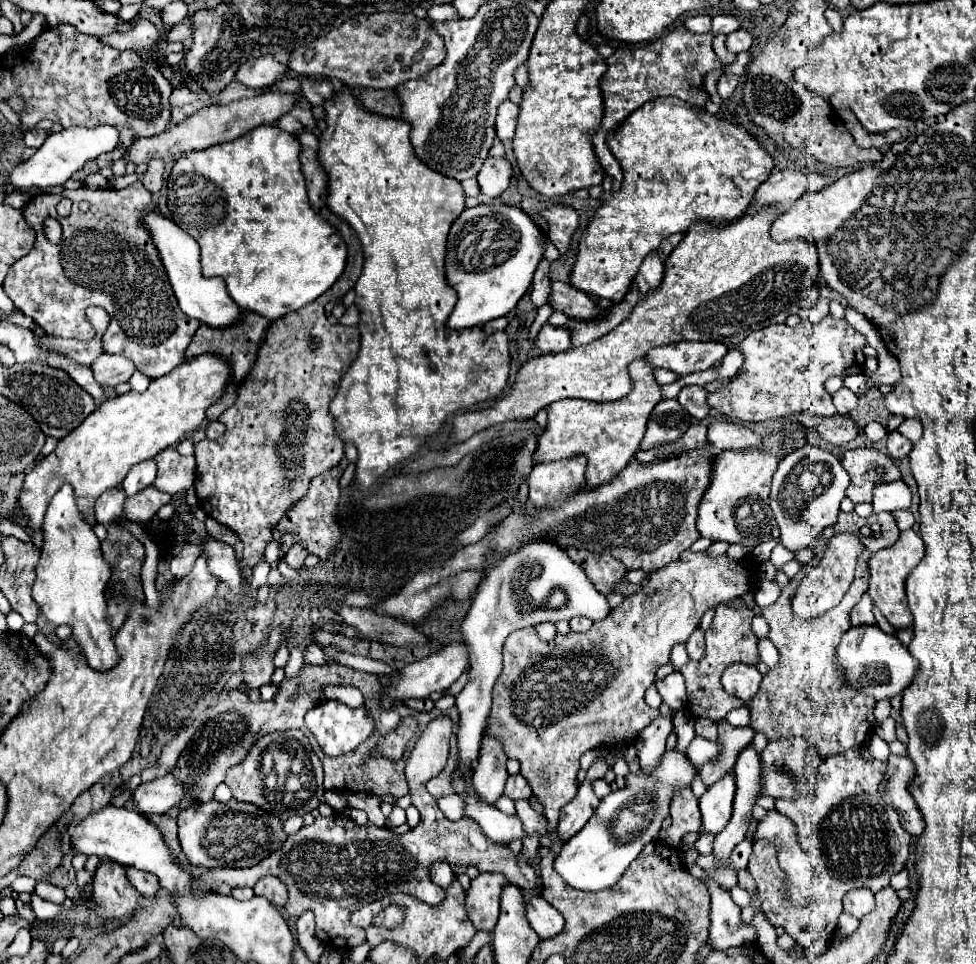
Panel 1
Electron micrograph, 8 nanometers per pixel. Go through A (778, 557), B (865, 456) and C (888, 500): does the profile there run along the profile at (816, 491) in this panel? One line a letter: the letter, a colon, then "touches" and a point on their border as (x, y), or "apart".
A: touches (785, 547)
B: touches (847, 473)
C: apart

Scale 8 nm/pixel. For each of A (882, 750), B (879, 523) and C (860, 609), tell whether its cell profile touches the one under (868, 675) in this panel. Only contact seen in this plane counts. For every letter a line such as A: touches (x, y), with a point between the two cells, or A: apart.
A: apart
B: touches (839, 674)
C: touches (863, 624)

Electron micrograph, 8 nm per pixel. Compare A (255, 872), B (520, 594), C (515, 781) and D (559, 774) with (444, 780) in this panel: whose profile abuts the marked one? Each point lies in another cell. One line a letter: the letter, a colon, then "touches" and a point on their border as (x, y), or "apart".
A: touches (436, 775)
B: touches (453, 770)
C: apart
D: apart

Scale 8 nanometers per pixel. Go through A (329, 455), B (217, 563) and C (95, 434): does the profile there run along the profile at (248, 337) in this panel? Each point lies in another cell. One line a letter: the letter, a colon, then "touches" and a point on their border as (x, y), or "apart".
A: touches (249, 370)
B: apart
C: touches (219, 357)

